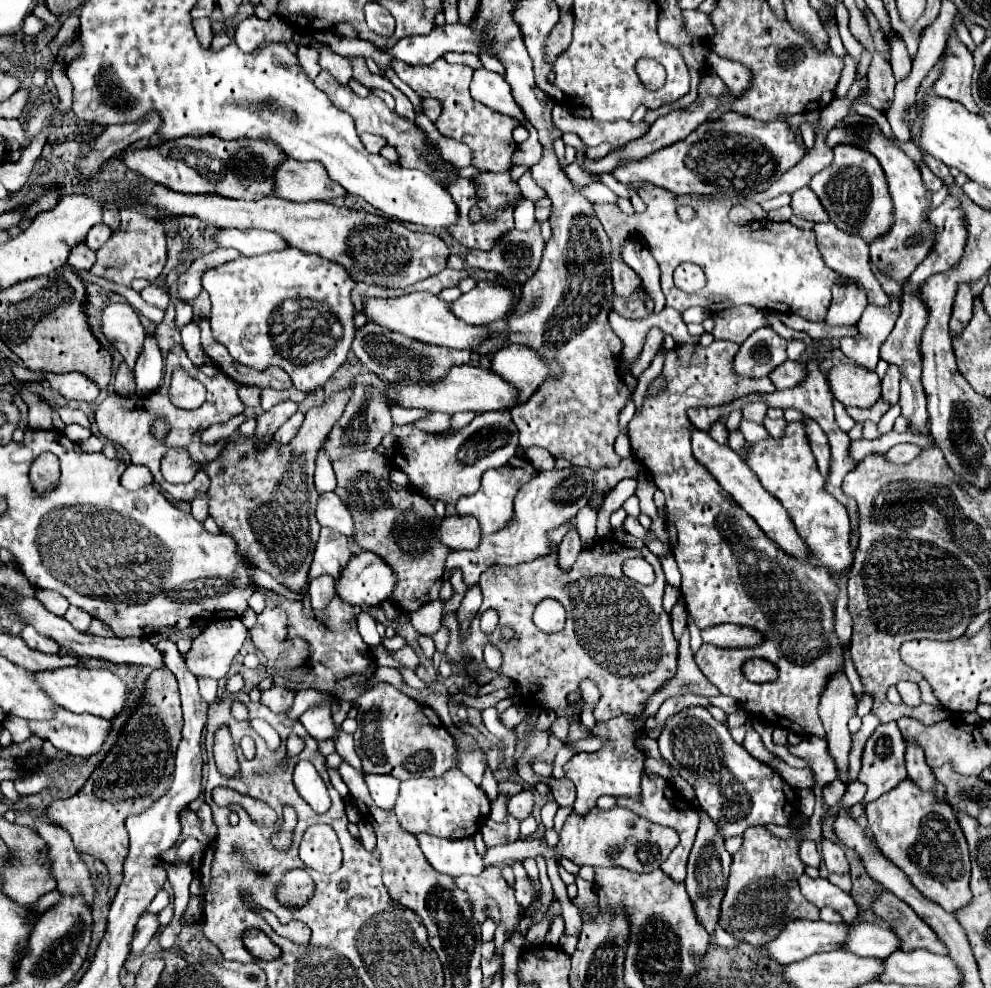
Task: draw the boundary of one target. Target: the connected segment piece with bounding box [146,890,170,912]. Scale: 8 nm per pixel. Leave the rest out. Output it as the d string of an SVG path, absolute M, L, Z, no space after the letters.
M160 890L160 892L156 894L156 898L152 900L152 904L148 906L146 912L160 912L164 906L168 906L168 902L170 902L170 894L168 894L168 890Z

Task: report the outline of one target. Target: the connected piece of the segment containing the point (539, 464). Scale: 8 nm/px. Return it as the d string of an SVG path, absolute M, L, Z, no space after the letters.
M532 446L524 452L524 456L528 458L528 462L540 472L540 470L552 470L554 468L554 456L546 450L546 448L538 448Z

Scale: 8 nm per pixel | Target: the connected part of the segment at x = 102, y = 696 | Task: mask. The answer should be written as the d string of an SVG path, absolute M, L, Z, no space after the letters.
M74 666L74 668L62 668L52 672L38 672L36 680L40 680L40 686L52 696L56 704L62 708L76 712L76 714L94 714L104 720L114 720L126 706L130 688L112 672L112 670L90 670L86 666Z

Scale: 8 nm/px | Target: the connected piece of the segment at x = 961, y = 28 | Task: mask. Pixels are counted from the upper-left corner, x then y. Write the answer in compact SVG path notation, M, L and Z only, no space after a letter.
M956 16L954 17L953 28L956 30L957 37L963 44L968 46L968 49L973 52L975 49L974 42L970 36L969 29L966 27L964 22L959 21Z

